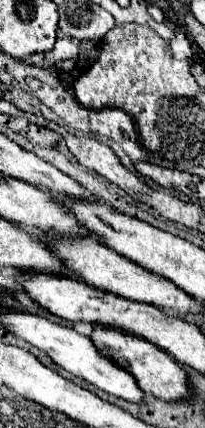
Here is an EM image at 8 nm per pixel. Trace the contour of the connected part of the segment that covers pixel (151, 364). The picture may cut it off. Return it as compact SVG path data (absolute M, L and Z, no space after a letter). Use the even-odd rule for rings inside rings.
M94 325L90 339L96 345L98 353L116 361L116 365L120 365L120 369L128 371L136 379L138 387L144 393L156 395L164 401L170 401L170 399L176 401L176 399L182 399L184 395L188 395L186 373L178 367L178 363L168 353L164 353L162 349L152 345L150 341L144 341L138 335L128 333L128 331L120 331L120 329L112 329L112 327L100 327L100 325Z

